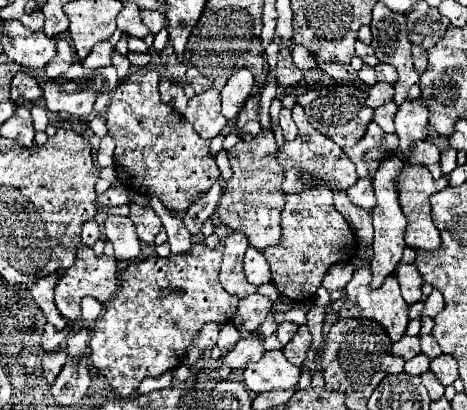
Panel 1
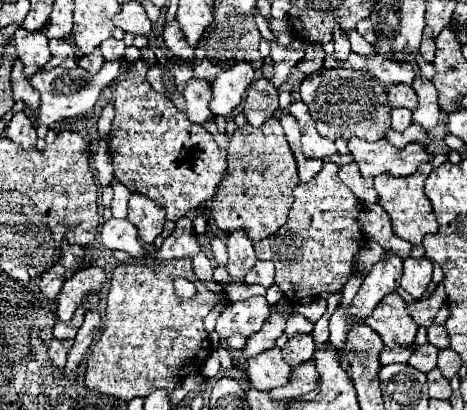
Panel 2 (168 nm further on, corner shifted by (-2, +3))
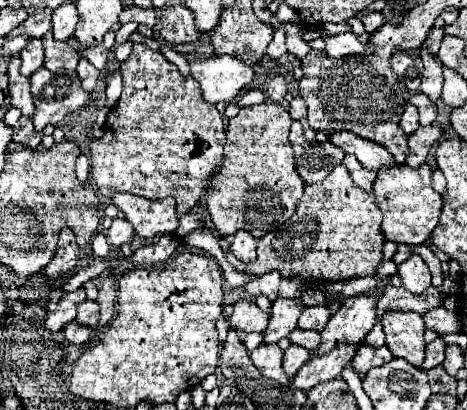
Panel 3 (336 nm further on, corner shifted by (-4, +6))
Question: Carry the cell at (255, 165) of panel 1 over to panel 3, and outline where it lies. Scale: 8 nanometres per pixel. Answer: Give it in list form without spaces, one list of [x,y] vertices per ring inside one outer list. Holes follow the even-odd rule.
[[[270,102],[240,108],[238,116],[228,120],[224,160],[206,194],[206,208],[222,236],[242,228],[254,238],[262,238],[294,214],[304,182],[294,166],[292,144],[288,142],[290,124],[288,110]]]

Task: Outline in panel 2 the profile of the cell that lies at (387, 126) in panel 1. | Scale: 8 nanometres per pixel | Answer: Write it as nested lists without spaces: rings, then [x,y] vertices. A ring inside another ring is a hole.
[[[392,109],[392,129],[396,131],[408,129],[408,125],[412,123],[410,117],[412,117],[412,111],[408,109]]]

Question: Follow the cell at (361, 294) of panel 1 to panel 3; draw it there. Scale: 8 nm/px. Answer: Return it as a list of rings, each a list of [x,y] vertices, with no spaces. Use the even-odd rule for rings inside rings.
[[[386,310],[380,316],[386,334],[386,346],[396,358],[404,358],[414,366],[424,362],[424,320],[416,312]]]

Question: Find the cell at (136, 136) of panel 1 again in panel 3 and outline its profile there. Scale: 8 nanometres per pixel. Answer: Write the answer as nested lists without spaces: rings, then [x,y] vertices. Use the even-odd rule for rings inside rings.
[[[134,44],[132,54],[120,66],[120,72],[124,86],[122,96],[106,118],[104,136],[92,142],[92,180],[106,198],[114,192],[130,192],[148,200],[172,196],[176,200],[176,214],[182,216],[206,194],[206,188],[224,158],[226,132],[222,114],[216,106],[208,106],[208,102],[200,98],[200,88],[194,78],[180,78],[176,66],[170,64],[162,52],[154,52],[144,44]]]

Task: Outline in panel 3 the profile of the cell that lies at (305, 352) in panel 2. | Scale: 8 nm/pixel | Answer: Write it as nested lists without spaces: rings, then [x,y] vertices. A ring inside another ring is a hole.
[[[290,344],[290,348],[284,352],[284,372],[292,378],[296,370],[310,358],[310,350],[298,344]]]

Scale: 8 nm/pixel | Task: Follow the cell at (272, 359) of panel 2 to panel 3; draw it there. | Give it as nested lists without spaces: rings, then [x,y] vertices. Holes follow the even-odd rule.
[[[260,344],[254,352],[250,352],[250,358],[252,358],[254,366],[260,370],[262,376],[272,378],[278,384],[286,386],[290,380],[284,374],[284,368],[282,368],[282,354],[284,352],[278,346],[262,346]]]

